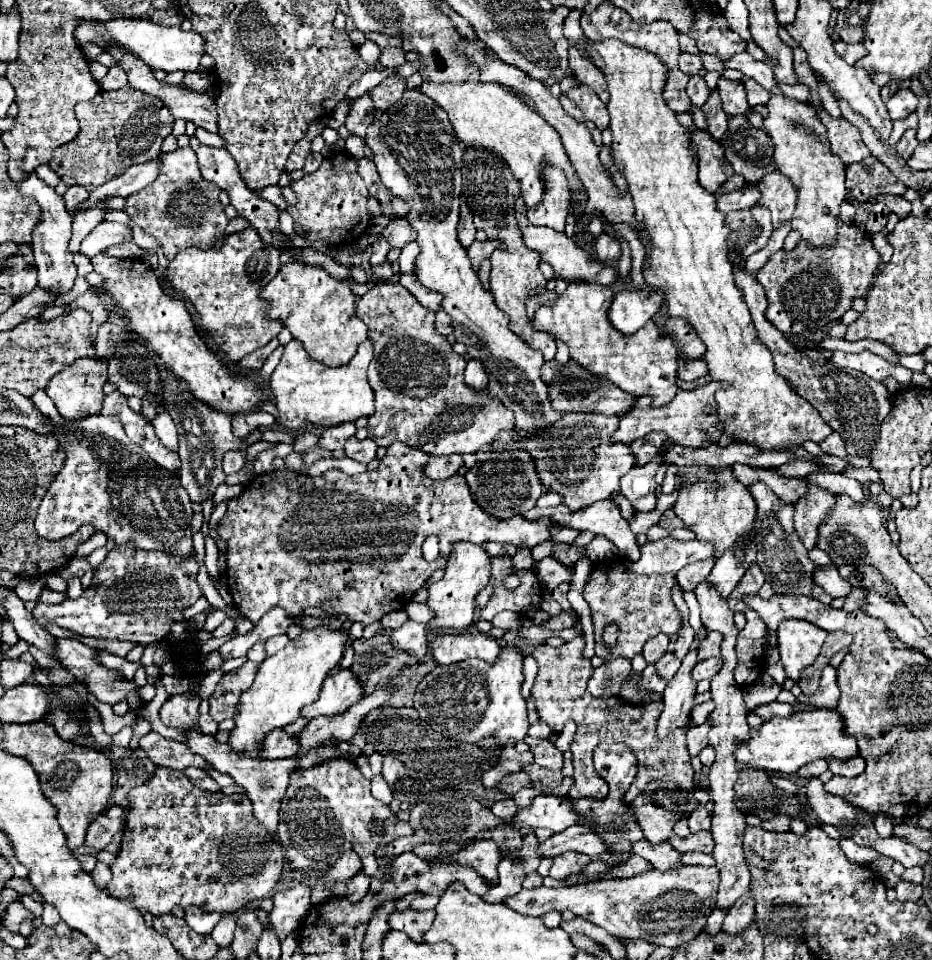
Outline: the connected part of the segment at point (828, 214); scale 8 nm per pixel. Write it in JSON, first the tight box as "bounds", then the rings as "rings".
{"bounds":[724,52,846,246],"rings":[[[744,52],[732,56],[724,64],[726,68],[744,72],[748,78],[756,80],[772,94],[766,104],[770,114],[764,118],[764,130],[774,142],[774,162],[778,164],[778,170],[786,174],[798,188],[798,202],[792,216],[792,228],[798,230],[802,238],[808,240],[812,246],[832,246],[836,240],[838,208],[846,200],[846,186],[844,162],[836,154],[832,154],[830,142],[826,138],[826,126],[822,126],[816,110],[808,102],[786,98],[780,92],[774,80],[774,72],[766,62],[758,62],[748,52]]]}

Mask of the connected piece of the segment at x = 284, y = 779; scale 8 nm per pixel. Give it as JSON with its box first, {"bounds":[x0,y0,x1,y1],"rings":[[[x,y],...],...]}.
{"bounds":[188,732,298,832],"rings":[[[188,732],[188,748],[196,754],[200,754],[204,760],[208,760],[218,772],[224,772],[234,778],[238,786],[244,788],[246,796],[250,798],[254,806],[254,816],[268,828],[268,832],[276,832],[278,826],[278,810],[280,810],[280,800],[288,788],[288,778],[292,770],[296,770],[298,756],[294,758],[284,758],[284,760],[258,760],[258,758],[244,758],[240,754],[232,754],[232,748],[228,744],[218,742],[214,736],[202,734],[202,732]]]}

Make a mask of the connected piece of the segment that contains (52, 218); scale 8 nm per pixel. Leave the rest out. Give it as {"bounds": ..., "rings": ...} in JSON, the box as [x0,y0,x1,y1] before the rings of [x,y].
{"bounds":[18,174,76,294],"rings":[[[28,174],[22,182],[18,182],[18,192],[26,196],[34,196],[42,208],[42,222],[32,232],[34,264],[40,278],[38,284],[42,288],[52,288],[58,294],[64,294],[74,286],[74,280],[76,280],[76,266],[74,266],[72,254],[68,252],[68,242],[72,236],[72,214],[64,208],[62,196],[56,194],[56,190],[50,188],[46,182],[42,182],[36,174]]]}

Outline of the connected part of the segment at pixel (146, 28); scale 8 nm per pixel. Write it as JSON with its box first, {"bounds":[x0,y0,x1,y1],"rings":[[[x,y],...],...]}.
{"bounds":[76,18,204,72],"rings":[[[132,18],[132,20],[112,20],[112,22],[82,22],[76,28],[76,40],[78,44],[96,42],[100,46],[118,44],[122,50],[132,52],[134,56],[142,58],[152,70],[162,68],[164,72],[196,72],[200,66],[200,58],[204,56],[204,38],[194,30],[182,30],[180,26],[160,26],[152,20]]]}

